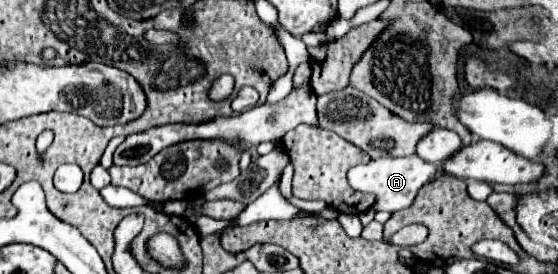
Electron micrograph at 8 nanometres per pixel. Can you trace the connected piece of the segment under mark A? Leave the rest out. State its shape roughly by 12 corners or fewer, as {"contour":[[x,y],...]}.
{"contour":[[418,155],[352,167],[348,183],[376,211],[412,205],[436,165]]}

